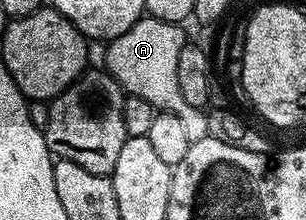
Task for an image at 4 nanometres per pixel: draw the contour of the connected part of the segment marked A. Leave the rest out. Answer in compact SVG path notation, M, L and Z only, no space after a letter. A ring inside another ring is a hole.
M143 16L137 24L128 28L119 38L113 39L106 50L105 69L122 85L127 95L135 94L148 104L152 104L155 111L167 110L180 116L181 122L188 128L188 140L192 143L207 137L207 111L188 104L180 92L180 80L176 80L176 64L180 60L180 52L187 45L188 38L182 31L183 27L176 22L165 22L159 18Z

